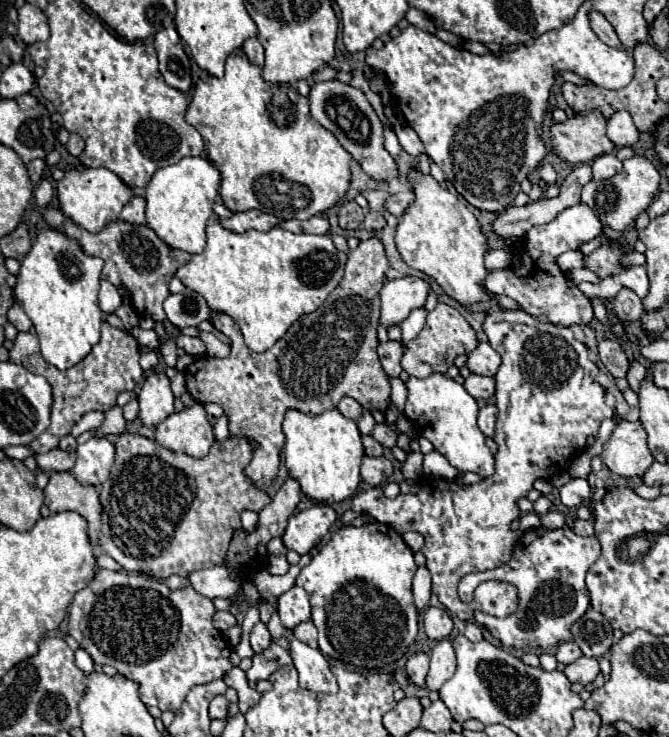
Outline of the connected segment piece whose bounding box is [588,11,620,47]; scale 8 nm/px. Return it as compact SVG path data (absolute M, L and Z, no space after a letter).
M590 11L590 13L588 13L588 19L590 19L590 23L592 23L594 33L596 33L604 43L608 43L608 45L612 45L612 47L618 47L618 45L620 45L614 27L608 23L608 19L606 19L602 13Z

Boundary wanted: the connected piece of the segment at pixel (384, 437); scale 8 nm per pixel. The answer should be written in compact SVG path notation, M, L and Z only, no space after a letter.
M386 423L376 425L376 427L374 427L374 431L372 431L372 437L374 437L382 447L392 449L392 447L396 445L396 433L394 433Z

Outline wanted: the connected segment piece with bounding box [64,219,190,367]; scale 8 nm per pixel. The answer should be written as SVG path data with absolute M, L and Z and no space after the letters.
M66 219L64 227L66 227L66 235L70 239L76 239L84 253L104 259L102 279L106 279L114 285L124 285L130 291L130 299L132 299L132 305L134 305L138 315L148 315L154 321L164 323L166 333L168 333L168 341L160 347L160 355L164 357L168 367L176 367L176 359L178 359L176 337L180 335L180 329L170 325L170 321L166 321L166 313L162 309L162 303L170 295L170 291L168 291L170 279L176 275L178 267L188 263L190 255L186 251L178 251L178 249L168 247L146 225L130 225L130 223L124 223L124 221L116 221L116 223L110 223L108 227L104 227L104 231L100 231L96 235L84 231L78 225L74 225L70 219Z

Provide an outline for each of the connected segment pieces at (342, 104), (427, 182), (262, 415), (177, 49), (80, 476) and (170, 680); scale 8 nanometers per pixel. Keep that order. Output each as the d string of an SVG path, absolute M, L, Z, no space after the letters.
M334 79L326 83L314 83L310 87L310 111L312 117L340 141L340 145L374 181L390 181L400 175L394 157L384 149L382 123L360 89Z
M412 171L408 179L414 183L416 201L400 217L396 227L396 247L404 263L436 281L444 293L466 307L466 311L486 313L498 307L496 295L484 287L484 281L490 273L484 267L488 239L482 233L474 213L448 189L442 189L432 175Z
M372 237L368 241L362 241L354 251L348 255L346 273L340 285L328 295L328 299L318 307L314 313L300 317L282 339L276 341L274 347L270 347L264 353L254 353L246 347L240 327L232 321L232 317L220 313L212 315L214 327L224 333L230 343L230 355L224 359L216 357L204 357L194 361L186 369L186 389L198 403L218 403L224 407L224 413L228 417L228 429L230 435L242 435L248 441L254 443L254 457L244 467L246 477L252 479L252 483L258 489L268 489L272 479L278 475L280 465L280 451L284 445L284 433L282 433L282 415L288 409L296 409L306 415L320 415L328 409L334 409L342 397L352 397L360 401L360 405L368 411L386 411L390 403L390 381L384 375L380 367L380 359L376 353L378 337L376 329L380 323L380 289L386 279L386 271L390 269L384 245L378 237Z
M168 27L168 29L158 31L156 37L154 37L154 47L156 47L156 53L158 53L160 73L162 73L164 81L170 87L186 93L192 85L190 59L184 51L182 39L176 33L176 29Z
M92 437L84 445L78 445L72 475L82 485L98 487L108 479L112 463L114 463L114 445L106 437L102 439Z
M96 571L86 589L78 591L68 607L68 619L78 619L82 633L80 647L92 657L94 665L112 665L122 675L138 683L138 695L144 705L156 705L160 711L178 711L186 693L196 685L222 679L230 669L230 647L222 633L212 625L214 605L192 587L168 589L144 573L126 571Z

